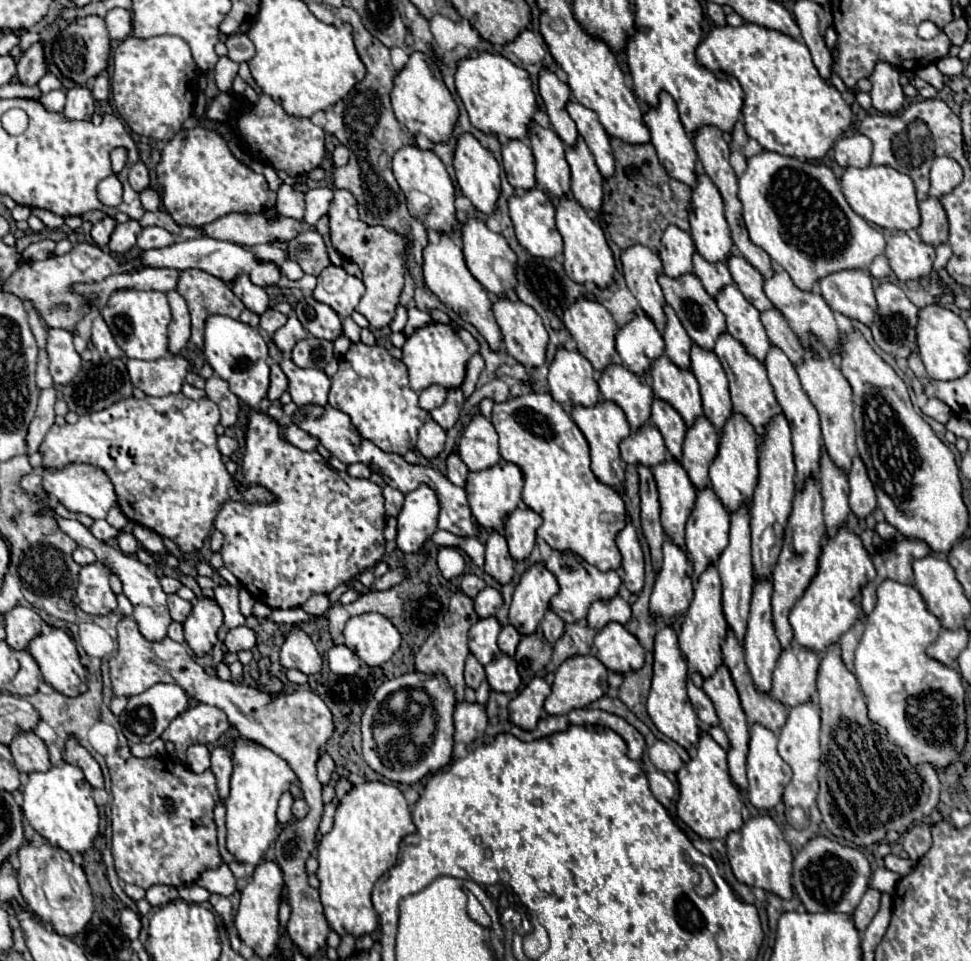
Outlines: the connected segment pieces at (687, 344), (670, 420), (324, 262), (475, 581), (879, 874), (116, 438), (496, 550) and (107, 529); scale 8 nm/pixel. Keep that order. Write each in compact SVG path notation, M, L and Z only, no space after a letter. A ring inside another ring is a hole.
M666 307L666 327L662 331L662 337L664 337L664 345L666 345L666 357L678 365L680 369L690 369L690 347L692 347L692 341L686 333L686 329L682 327L680 319L676 317L674 309Z
M656 399L654 405L652 405L650 421L662 433L670 455L676 461L680 461L682 459L682 443L684 443L686 429L688 429L684 419L680 417L680 413L674 407L670 407L666 401Z
M304 229L298 237L288 241L290 259L298 261L302 271L308 275L320 275L322 269L330 265L326 245L322 237L314 229Z
M464 575L460 589L462 589L464 595L468 595L470 599L474 599L478 595L478 591L482 591L484 587L486 587L486 583L480 577L476 577L476 575Z
M878 867L872 875L872 887L882 893L892 893L898 881L900 881L900 875L894 871L888 871L886 867Z
M182 393L166 397L126 397L116 401L108 409L82 415L78 423L70 425L52 425L46 433L40 453L42 467L46 469L64 469L72 463L88 463L102 469L116 491L118 505L122 513L136 521L138 525L156 531L160 537L172 539L184 553L194 553L202 547L204 539L212 531L212 521L228 501L242 503L272 503L276 497L262 485L236 485L234 477L226 471L222 455L216 447L216 425L218 425L218 407L210 399L192 401Z
M490 531L490 539L486 543L484 571L500 585L510 583L512 575L514 575L514 559L508 553L506 539L496 531Z
M94 521L92 523L92 527L90 527L90 531L92 531L92 535L94 537L98 537L98 539L102 539L102 541L112 541L114 537L116 537L116 529L112 527L112 525L108 525L108 521Z

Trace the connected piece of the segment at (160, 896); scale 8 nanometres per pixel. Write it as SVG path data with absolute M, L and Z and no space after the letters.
M156 885L146 891L146 899L152 907L160 907L160 905L166 905L172 899L176 899L176 889L166 887L166 885Z

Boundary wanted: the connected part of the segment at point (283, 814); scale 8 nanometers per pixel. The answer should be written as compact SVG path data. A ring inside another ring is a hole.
M284 793L280 797L280 805L278 805L278 823L280 825L286 825L292 821L292 795L290 793Z

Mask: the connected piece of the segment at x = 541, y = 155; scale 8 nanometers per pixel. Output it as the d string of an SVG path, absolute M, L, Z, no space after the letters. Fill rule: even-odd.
M530 125L530 147L536 159L536 181L550 197L570 197L570 167L564 157L566 145L552 129Z

